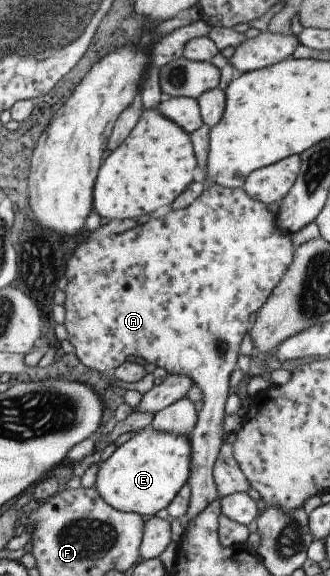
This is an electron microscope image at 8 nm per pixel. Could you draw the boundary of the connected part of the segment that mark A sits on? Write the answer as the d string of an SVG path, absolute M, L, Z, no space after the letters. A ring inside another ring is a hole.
M214 184L204 188L188 207L171 210L162 218L150 218L144 224L100 239L82 237L64 271L67 279L63 304L66 341L72 345L82 365L108 372L125 361L144 359L170 375L188 377L202 391L202 407L189 435L190 471L186 481L189 504L186 513L178 518L183 531L192 517L218 498L212 467L222 443L228 379L238 368L238 345L251 328L248 317L266 301L292 261L295 246L290 235L276 227L274 215L266 206L250 199L242 188L230 189Z

